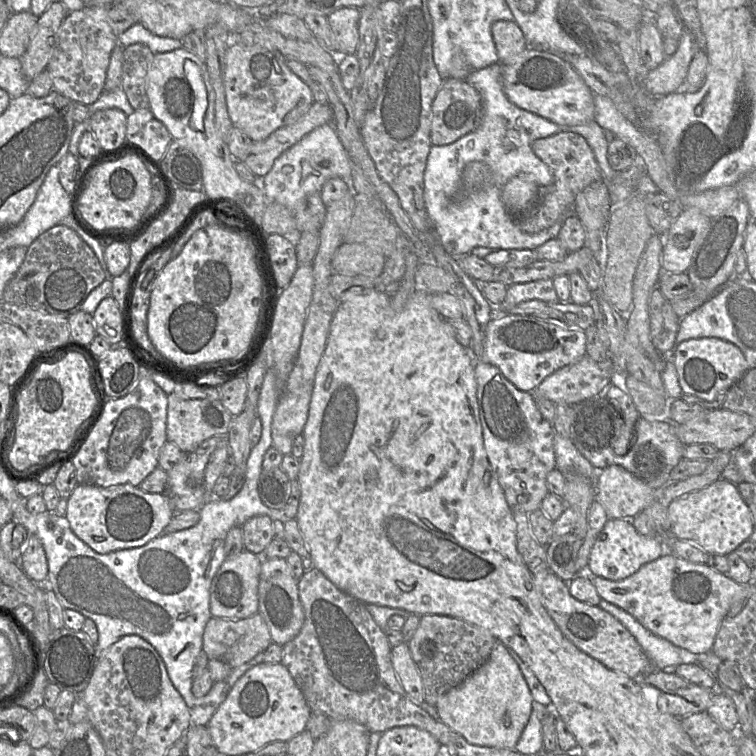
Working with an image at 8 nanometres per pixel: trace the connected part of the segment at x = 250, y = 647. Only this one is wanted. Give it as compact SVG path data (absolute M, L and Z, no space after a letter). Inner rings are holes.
M259 613L240 620L212 616L206 624L203 634L203 651L209 660L220 660L232 668L248 663L256 655L264 652L272 643L269 628Z

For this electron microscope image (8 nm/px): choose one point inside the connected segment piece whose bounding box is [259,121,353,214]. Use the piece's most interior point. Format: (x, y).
(302, 169)

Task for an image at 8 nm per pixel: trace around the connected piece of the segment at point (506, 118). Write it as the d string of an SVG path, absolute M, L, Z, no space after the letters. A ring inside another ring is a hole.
M496 63L496 64L490 65L486 68L472 71L470 73L470 75L466 78L465 81L468 82L471 86L473 86L479 92L479 94L481 96L482 106L483 106L482 122L477 129L464 135L463 137L459 138L457 141L455 141L452 144L448 144L448 145L444 145L444 146L433 146L432 145L430 152L428 154L426 168L425 168L425 172L424 172L424 194L423 194L423 197L424 197L424 203L425 203L425 207L426 207L428 216L434 225L434 228L436 230L436 234L437 234L438 239L440 240L442 246L444 247L446 252L454 258L459 258L461 256L469 254L476 247L491 248L492 250L500 250L500 249L503 249L503 250L509 250L509 249L535 250L537 247L544 244L545 242L548 242L549 240L555 239L557 237L558 232L559 232L560 227L561 227L561 224L562 224L562 221L559 221L559 222L555 223L554 225L550 226L549 228L544 229L538 233L530 234L530 233L526 233L526 232L522 231L520 229L520 227L517 225L515 219L508 213L507 209L505 208L505 206L503 204L503 201L501 199L501 190L502 190L503 186L511 178L518 176L520 173L525 173L525 174L531 175L531 181L536 183L538 186L546 187L546 186L551 185L554 181L553 174L552 174L551 170L549 169L549 167L539 157L536 156L536 154L534 153L534 151L532 149L532 143L537 139L544 139L544 138L550 137L550 136L555 135L555 134L560 133L560 132L577 133L577 134L580 134L587 141L588 145L590 146L591 150L594 153L595 159L596 159L598 166L601 170L602 181L604 181L606 186L607 186L607 182L612 181L616 176L618 176L620 171L614 170L608 162L608 144L609 143L607 142L607 140L605 138L604 129L602 129L594 120L591 120L591 121L586 122L584 124L574 125L574 126L566 126L566 125L556 124L556 123L554 123L546 118L543 118L535 113L532 113L532 112L529 112L527 110L524 110L524 109L517 107L511 101L509 101L506 94L504 93L503 83L502 83L502 65L500 63ZM472 161L481 161L481 162L484 162L485 164L488 165L488 167L490 168L490 171L491 171L490 182L482 190L480 190L477 193L474 193L474 194L466 196L466 197L459 197L458 196L458 189L459 189L459 182L460 182L460 178L461 178L461 173L462 173L465 165L469 162L472 162Z

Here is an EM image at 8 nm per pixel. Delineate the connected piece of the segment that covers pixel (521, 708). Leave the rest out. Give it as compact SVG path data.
M497 643L488 658L460 685L439 697L439 720L463 736L470 744L514 749L532 712L528 684L508 648Z

